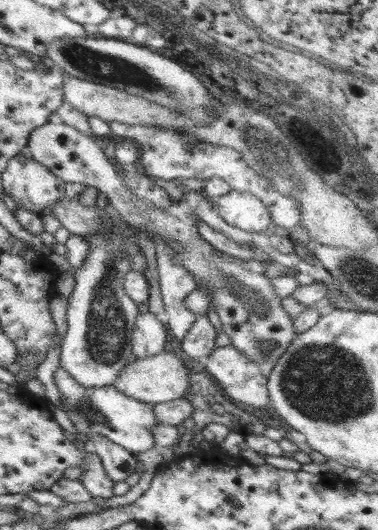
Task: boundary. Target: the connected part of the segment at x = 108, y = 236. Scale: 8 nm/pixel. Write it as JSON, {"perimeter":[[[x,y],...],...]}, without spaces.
{"perimeter":[[[96,232],[85,240],[89,243],[89,252],[80,269],[76,268],[72,273],[75,286],[73,294],[67,299],[67,330],[60,345],[59,366],[84,387],[112,386],[120,371],[134,361],[131,351],[132,330],[139,311],[137,303],[128,297],[124,289],[125,275],[131,270],[131,261],[125,250],[125,239],[120,234]]]}

